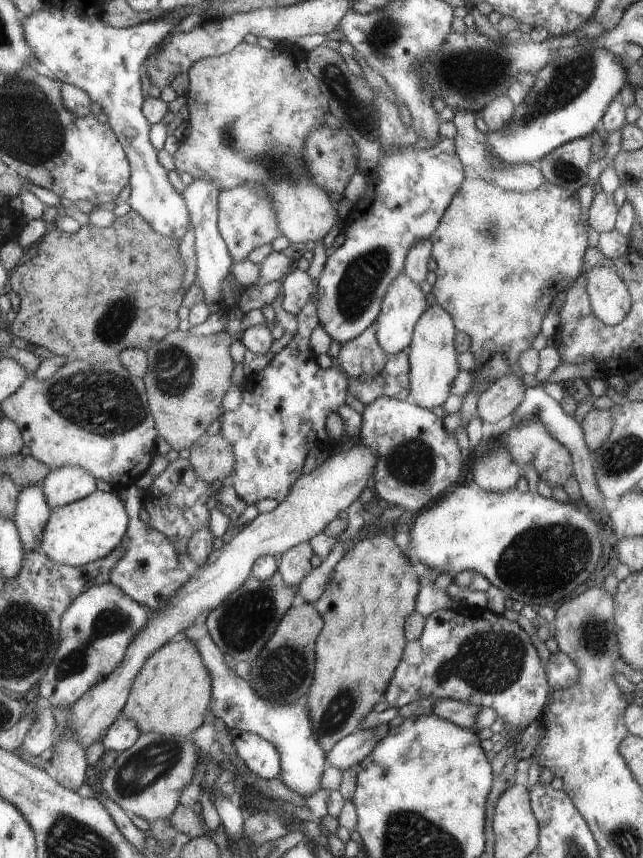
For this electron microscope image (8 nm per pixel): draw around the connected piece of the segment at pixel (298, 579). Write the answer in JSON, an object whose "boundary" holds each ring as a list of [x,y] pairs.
{"boundary":[[[303,541],[282,555],[278,571],[283,575],[289,586],[298,586],[310,572],[313,572],[311,558],[315,556],[311,542]]]}

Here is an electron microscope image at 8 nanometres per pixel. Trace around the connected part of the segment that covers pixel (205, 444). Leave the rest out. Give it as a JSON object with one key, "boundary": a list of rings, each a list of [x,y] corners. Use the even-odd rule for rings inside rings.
{"boundary":[[[221,432],[214,436],[204,434],[192,447],[192,453],[189,457],[195,472],[205,479],[209,484],[213,484],[215,480],[223,480],[227,476],[233,474],[236,469],[236,454],[232,444],[227,440]]]}

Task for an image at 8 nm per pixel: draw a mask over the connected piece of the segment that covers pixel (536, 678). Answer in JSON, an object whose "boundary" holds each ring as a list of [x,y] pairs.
{"boundary":[[[451,607],[450,609],[437,610],[433,614],[430,614],[426,618],[426,625],[423,634],[417,638],[417,640],[408,641],[404,650],[404,657],[401,660],[400,665],[397,667],[396,673],[392,678],[391,684],[388,686],[388,692],[385,693],[383,700],[387,701],[391,707],[404,707],[415,701],[420,701],[426,698],[436,699],[455,699],[471,704],[478,704],[484,707],[491,707],[497,712],[499,726],[502,727],[504,732],[511,731],[523,731],[533,720],[539,720],[541,718],[541,708],[545,706],[545,698],[548,697],[548,693],[551,692],[550,686],[547,684],[545,676],[545,668],[541,664],[541,656],[535,648],[535,643],[529,634],[517,624],[516,621],[511,621],[505,618],[502,614],[497,614],[491,609],[486,607]]]}

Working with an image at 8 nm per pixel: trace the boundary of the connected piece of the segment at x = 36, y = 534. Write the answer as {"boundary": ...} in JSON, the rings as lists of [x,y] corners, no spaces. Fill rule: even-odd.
{"boundary":[[[41,483],[22,489],[14,523],[21,533],[25,552],[40,551],[51,516],[52,508],[47,502],[44,486]]]}

